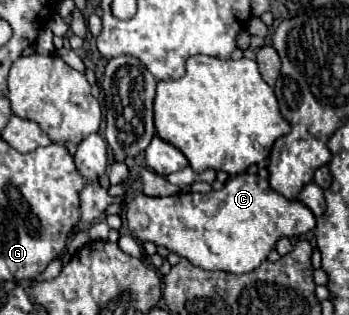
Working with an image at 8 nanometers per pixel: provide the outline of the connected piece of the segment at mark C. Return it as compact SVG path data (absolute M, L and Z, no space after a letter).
M240 173L226 181L224 189L210 191L206 195L202 193L178 193L170 197L148 197L144 193L132 197L126 203L126 219L128 229L132 235L144 243L152 241L154 245L164 245L170 251L178 253L180 257L186 257L192 265L206 269L206 271L228 271L228 273L248 273L254 271L266 257L270 255L272 247L280 237L300 237L314 229L316 219L312 215L312 227L310 227L310 209L304 207L304 203L290 201L284 195L276 193L270 183L258 175Z

